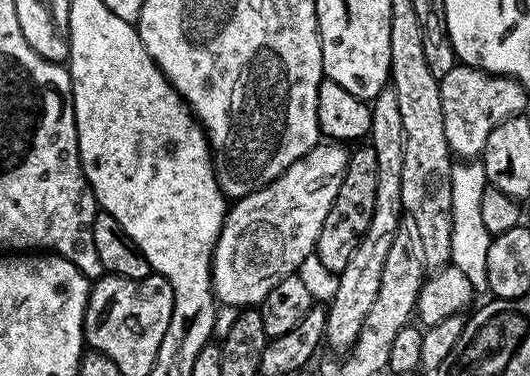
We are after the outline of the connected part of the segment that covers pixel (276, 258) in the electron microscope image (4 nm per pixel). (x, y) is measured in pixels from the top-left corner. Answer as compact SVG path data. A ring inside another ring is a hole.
M318 141L312 152L295 160L295 164L291 164L291 168L287 168L287 172L280 174L271 184L251 192L245 198L236 199L228 207L221 235L213 246L213 296L221 306L256 307L265 299L267 292L279 284L281 278L298 273L308 258L310 261L317 249L323 220L327 220L327 212L331 212L339 184L343 184L349 155L350 151L340 142Z

